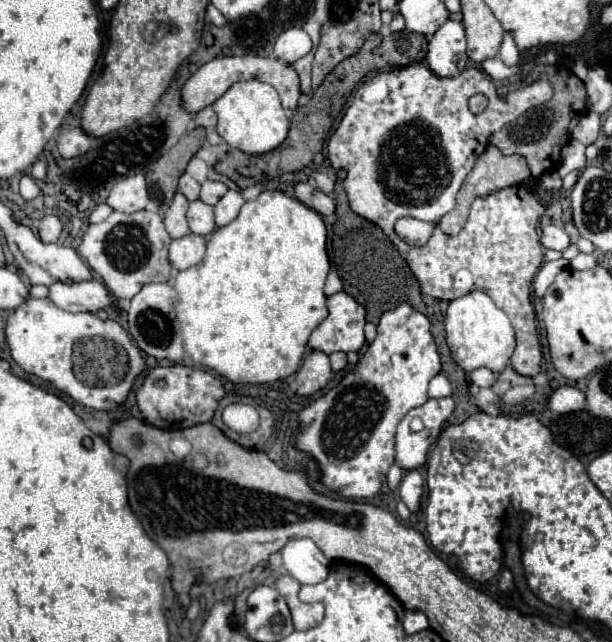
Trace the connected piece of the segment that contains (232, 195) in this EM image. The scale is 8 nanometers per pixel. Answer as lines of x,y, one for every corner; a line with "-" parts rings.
228,190
228,192
218,200
218,204
214,206
214,212
216,212
216,224
218,224
218,226
230,224
230,222
238,216
242,204
244,204
242,194
240,194
238,190

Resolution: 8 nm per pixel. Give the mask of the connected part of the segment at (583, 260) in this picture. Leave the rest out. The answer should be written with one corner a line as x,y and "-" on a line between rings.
578,254
570,264
576,270
588,270
588,268
594,268
596,266
596,260
594,260
592,254

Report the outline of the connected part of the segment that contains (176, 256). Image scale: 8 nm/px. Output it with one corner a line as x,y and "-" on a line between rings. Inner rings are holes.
190,232
182,238
172,240
168,248
168,260
174,266
174,270
186,270
202,262
204,252
206,252
206,238

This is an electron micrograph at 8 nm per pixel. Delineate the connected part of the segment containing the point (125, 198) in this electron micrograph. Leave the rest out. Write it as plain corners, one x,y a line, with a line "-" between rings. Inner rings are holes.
134,174
130,178
120,178
106,198
106,204
118,212
138,212
149,204
148,182
144,174
-
147,184
147,188
146,188

